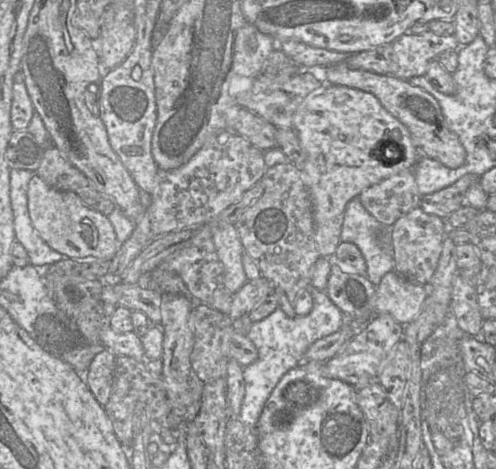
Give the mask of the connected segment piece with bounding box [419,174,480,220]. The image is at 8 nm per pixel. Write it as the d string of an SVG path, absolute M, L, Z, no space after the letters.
M466 174L442 190L421 196L419 206L425 213L445 220L452 212L465 204L468 188L479 178L474 174Z

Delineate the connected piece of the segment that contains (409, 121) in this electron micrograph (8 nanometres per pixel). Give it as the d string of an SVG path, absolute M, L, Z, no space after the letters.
M338 63L310 72L323 83L359 89L375 95L383 107L402 122L410 131L412 141L421 155L437 160L444 166L456 169L464 164L466 150L459 137L450 131L438 101L423 89L411 85L407 80L394 75L380 75L365 70L353 70Z

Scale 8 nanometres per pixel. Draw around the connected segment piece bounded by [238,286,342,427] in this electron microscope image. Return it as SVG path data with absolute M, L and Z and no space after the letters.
M309 286L312 310L306 316L289 318L279 307L266 318L253 322L246 337L253 342L258 358L243 368L245 394L238 419L249 427L256 427L264 405L282 376L304 362L307 349L315 341L340 330L342 311L330 300L326 292Z

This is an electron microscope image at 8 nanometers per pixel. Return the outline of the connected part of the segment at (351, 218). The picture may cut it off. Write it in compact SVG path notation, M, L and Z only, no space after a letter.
M358 197L349 201L344 212L340 241L358 247L366 262L365 276L374 286L386 273L394 270L391 250L385 249L378 239L381 230L383 225L367 212Z

